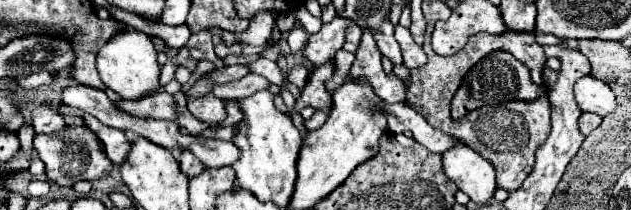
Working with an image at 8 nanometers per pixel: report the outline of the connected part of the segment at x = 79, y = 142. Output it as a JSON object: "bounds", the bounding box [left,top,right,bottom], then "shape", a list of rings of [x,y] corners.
{"bounds":[33,124,113,186],"shape":[[[85,124],[67,126],[53,134],[35,134],[33,146],[45,164],[47,180],[59,186],[73,186],[79,180],[95,182],[95,180],[109,176],[113,170],[113,162],[107,158],[105,150],[101,148],[101,140]]]}

